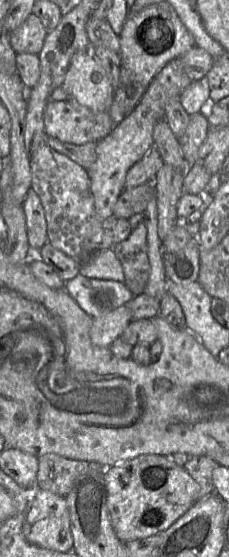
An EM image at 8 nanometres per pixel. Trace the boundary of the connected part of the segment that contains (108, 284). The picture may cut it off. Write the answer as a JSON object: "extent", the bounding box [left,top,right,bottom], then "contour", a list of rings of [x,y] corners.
{"extent":[63,273,134,318],"contour":[[[79,273],[63,289],[92,318],[128,304],[134,294],[122,282],[88,278]]]}

